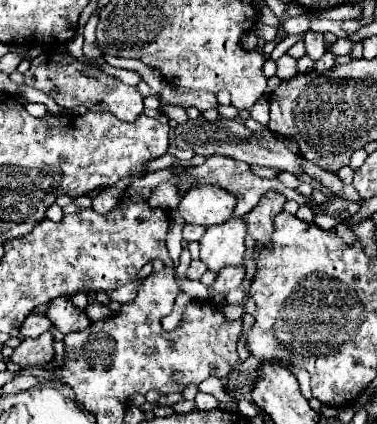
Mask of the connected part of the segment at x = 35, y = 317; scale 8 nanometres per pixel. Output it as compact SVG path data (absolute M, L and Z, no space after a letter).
M30 314L24 324L20 326L20 332L24 338L38 338L50 328L50 320L44 314Z

